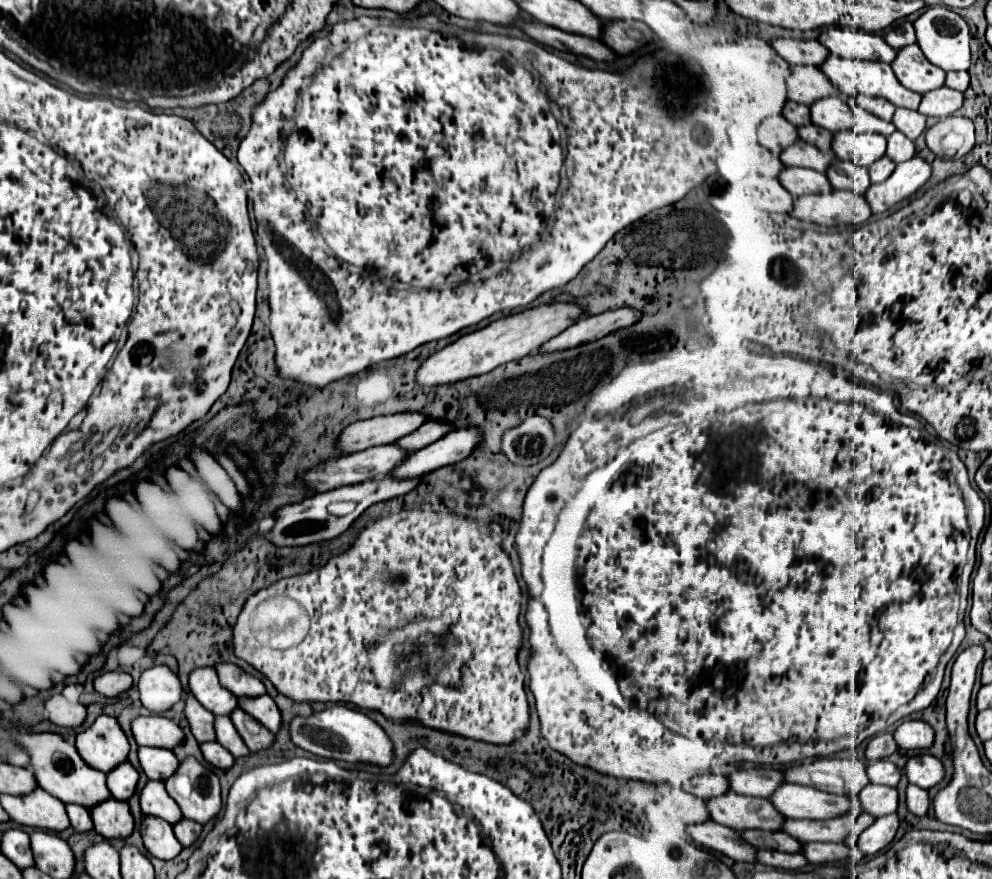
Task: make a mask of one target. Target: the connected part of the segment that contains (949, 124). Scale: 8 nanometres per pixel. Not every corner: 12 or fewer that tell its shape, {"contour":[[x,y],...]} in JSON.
{"contour":[[964,116],[940,118],[926,144],[942,160],[974,146],[974,124]]}

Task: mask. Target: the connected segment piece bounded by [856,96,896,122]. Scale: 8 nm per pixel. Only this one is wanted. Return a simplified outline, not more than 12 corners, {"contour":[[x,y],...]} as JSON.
{"contour":[[856,96],[860,108],[892,120],[896,106],[884,98]]}

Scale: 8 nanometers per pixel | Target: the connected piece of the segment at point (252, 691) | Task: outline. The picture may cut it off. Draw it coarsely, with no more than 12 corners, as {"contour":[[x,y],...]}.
{"contour":[[220,662],[220,684],[234,696],[266,692],[260,678]]}

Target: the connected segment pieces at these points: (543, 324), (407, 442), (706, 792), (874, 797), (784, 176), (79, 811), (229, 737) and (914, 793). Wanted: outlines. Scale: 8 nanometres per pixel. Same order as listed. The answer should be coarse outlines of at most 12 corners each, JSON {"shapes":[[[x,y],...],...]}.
{"shapes":[[[552,302],[434,352],[418,386],[452,384],[536,352],[582,310]],[[424,422],[400,438],[400,450],[416,452],[452,428],[444,422]],[[700,774],[682,788],[702,800],[730,790],[720,774]],[[868,784],[858,794],[862,810],[876,818],[898,808],[898,792]],[[788,166],[778,174],[792,194],[830,190],[826,174]],[[66,804],[70,824],[76,832],[92,830],[88,808]],[[216,716],[216,740],[234,758],[250,752],[230,716]],[[908,784],[906,806],[924,816],[930,808],[928,792]]]}

